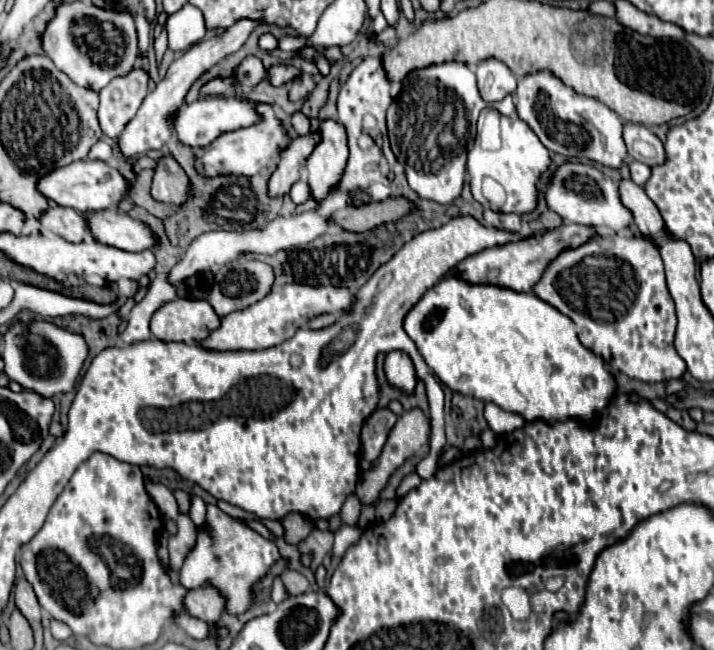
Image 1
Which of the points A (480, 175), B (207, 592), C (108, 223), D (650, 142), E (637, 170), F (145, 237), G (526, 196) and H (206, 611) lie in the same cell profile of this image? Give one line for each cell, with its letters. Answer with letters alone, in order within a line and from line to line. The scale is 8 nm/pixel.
A G
B H
C F
D
E

